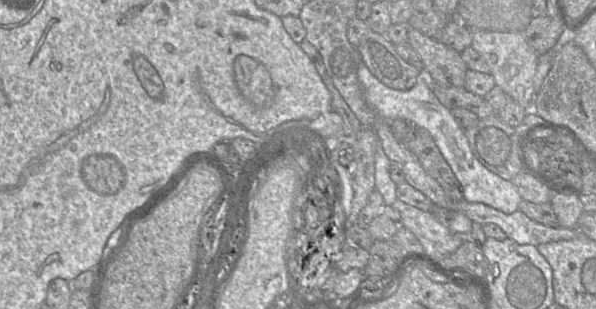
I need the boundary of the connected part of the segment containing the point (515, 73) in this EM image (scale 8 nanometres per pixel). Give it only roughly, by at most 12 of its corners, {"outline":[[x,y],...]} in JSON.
{"outline":[[472,30],[496,86],[531,109],[539,56],[523,32]]}

